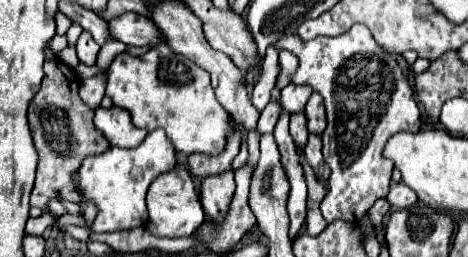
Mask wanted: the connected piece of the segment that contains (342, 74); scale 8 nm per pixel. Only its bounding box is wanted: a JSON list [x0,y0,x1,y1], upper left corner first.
[273,24,421,224]

